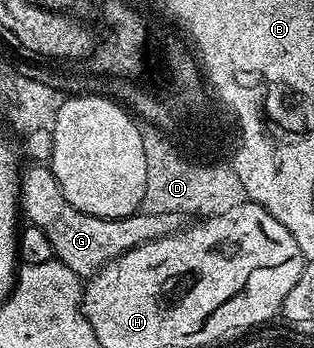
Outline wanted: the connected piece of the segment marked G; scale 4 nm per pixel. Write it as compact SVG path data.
M36 162L29 166L19 176L20 211L28 223L39 226L39 230L47 234L54 257L76 273L99 271L107 262L111 262L116 256L122 256L127 250L182 227L182 217L175 213L151 214L141 210L118 220L100 220L98 216L88 216L83 214L83 210L75 210L75 206L71 206L71 202L63 198L63 190L52 167Z

